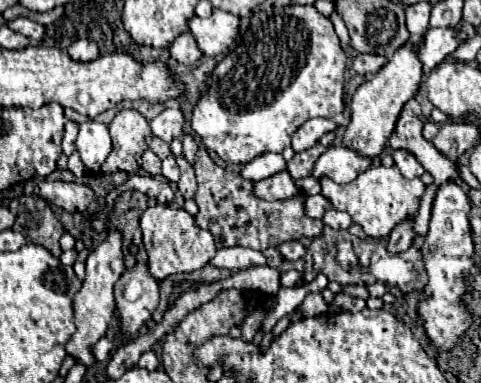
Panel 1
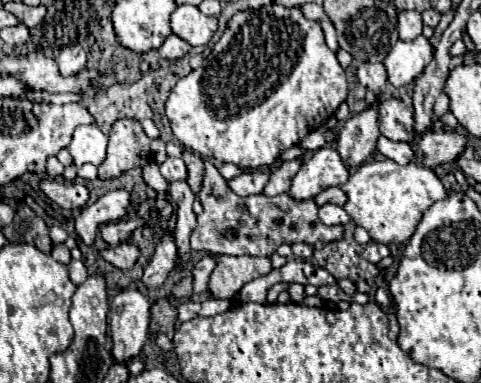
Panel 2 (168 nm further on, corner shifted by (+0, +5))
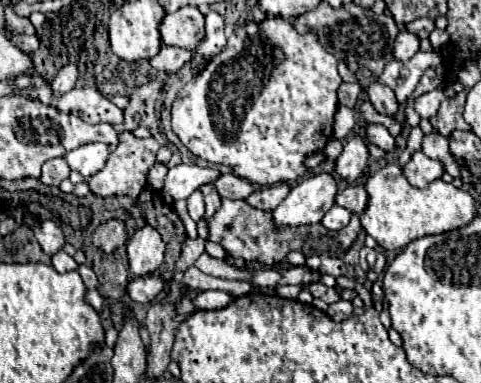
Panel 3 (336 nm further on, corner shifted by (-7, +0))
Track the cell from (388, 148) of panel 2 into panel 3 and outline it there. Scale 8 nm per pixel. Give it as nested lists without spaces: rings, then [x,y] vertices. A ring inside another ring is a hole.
[[[367,125],[367,139],[369,143],[381,147],[385,153],[391,153],[397,149],[395,137],[383,125]]]

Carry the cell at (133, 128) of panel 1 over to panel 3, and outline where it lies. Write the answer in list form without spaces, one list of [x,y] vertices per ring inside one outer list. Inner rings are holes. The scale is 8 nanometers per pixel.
[[[131,131],[119,133],[119,145],[115,147],[115,151],[111,151],[105,167],[89,179],[91,193],[95,193],[99,197],[111,197],[111,195],[137,197],[147,185],[147,173],[155,165],[155,153],[157,153],[159,147],[161,145],[153,137],[139,139]]]

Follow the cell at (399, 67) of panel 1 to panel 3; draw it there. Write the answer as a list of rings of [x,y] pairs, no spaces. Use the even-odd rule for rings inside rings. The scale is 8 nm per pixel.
[[[353,135],[345,143],[343,153],[337,157],[335,171],[349,185],[353,185],[355,181],[359,181],[363,177],[365,167],[367,167],[367,159],[369,159],[369,145],[365,143],[365,139],[361,135]]]

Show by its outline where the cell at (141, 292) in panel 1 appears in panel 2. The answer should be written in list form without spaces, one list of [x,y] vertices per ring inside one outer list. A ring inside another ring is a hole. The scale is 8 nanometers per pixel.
[[[122,290],[112,304],[110,304],[110,332],[112,332],[112,356],[116,364],[126,364],[132,358],[136,358],[148,340],[148,312],[150,312],[150,300],[140,292],[140,290]]]

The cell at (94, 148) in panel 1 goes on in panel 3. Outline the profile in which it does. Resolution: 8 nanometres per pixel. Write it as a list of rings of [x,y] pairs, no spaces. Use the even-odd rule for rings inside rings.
[[[87,143],[77,147],[75,151],[69,151],[65,155],[65,161],[73,171],[79,171],[85,179],[95,175],[99,169],[103,169],[105,161],[109,157],[109,147],[103,143]]]

